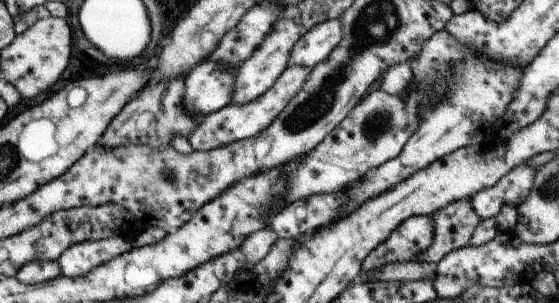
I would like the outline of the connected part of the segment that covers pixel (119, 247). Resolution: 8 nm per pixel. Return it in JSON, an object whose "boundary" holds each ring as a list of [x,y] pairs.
{"boundary":[[[123,236],[80,242],[65,249],[58,257],[60,274],[73,278],[85,276],[92,268],[130,251],[130,243]]]}

